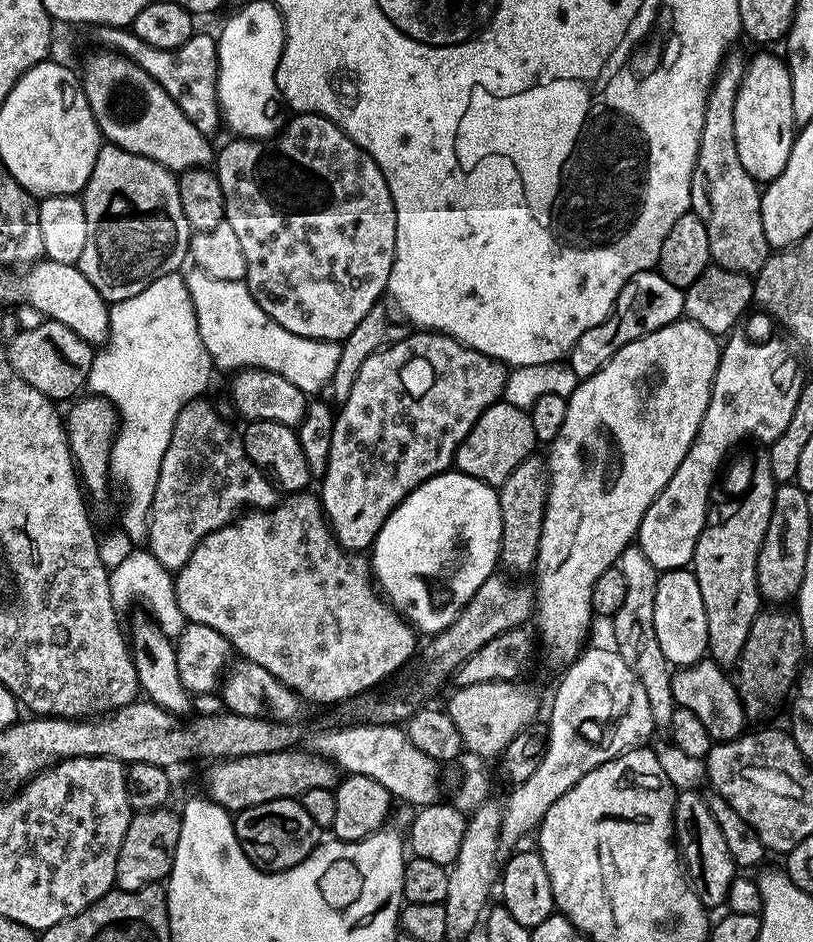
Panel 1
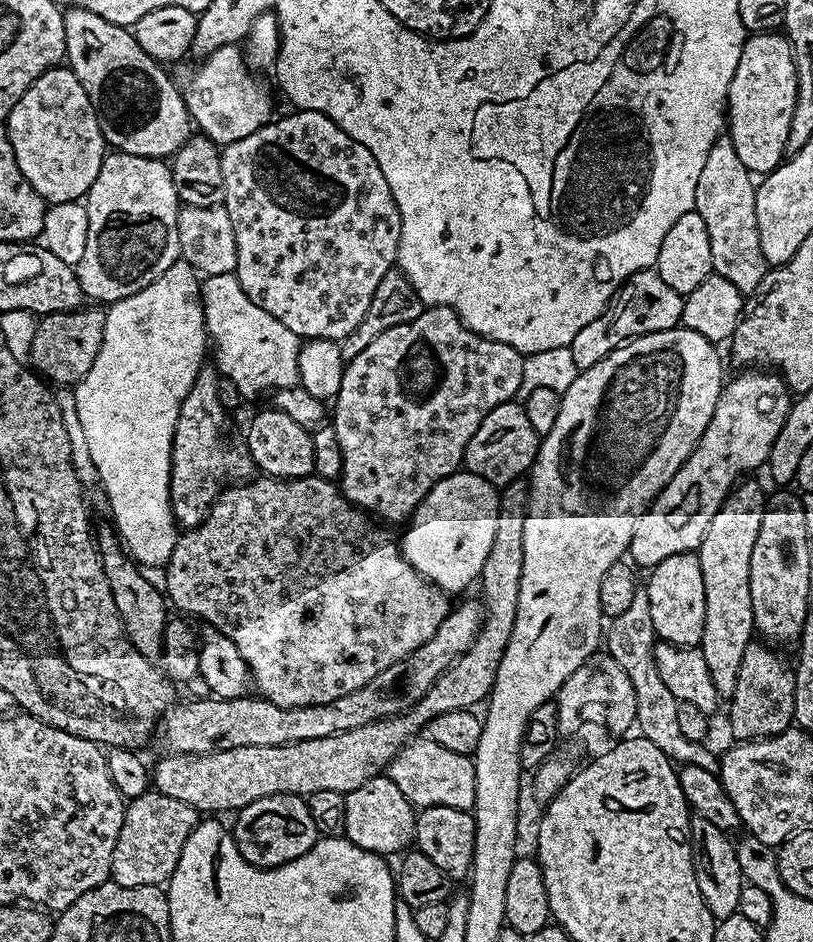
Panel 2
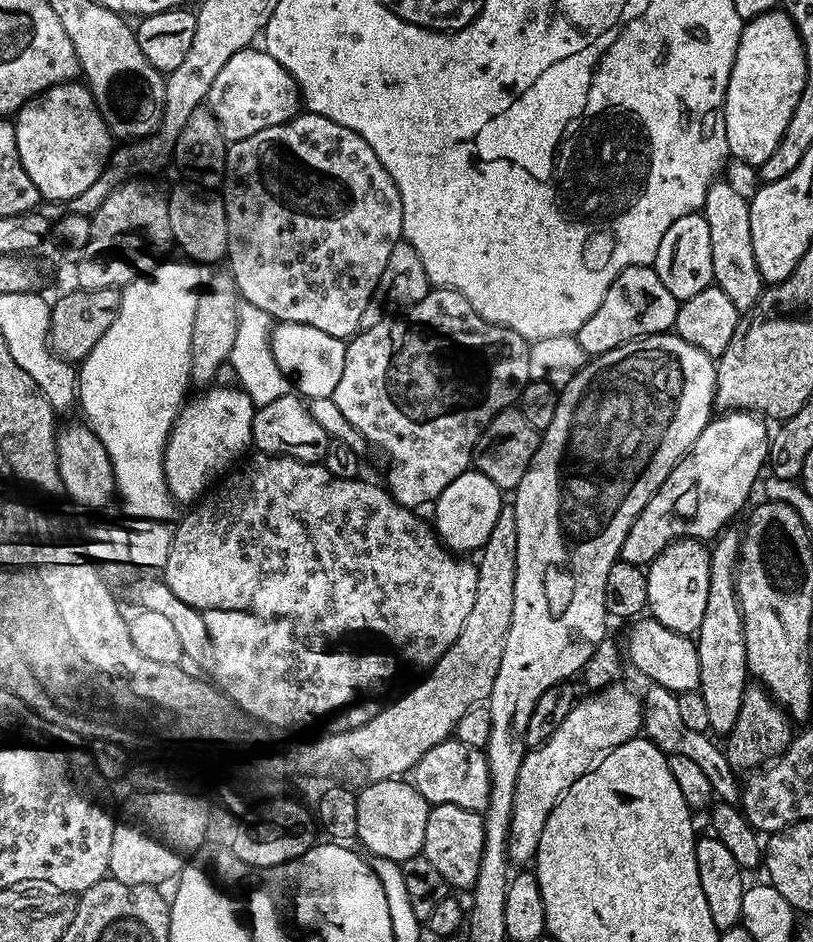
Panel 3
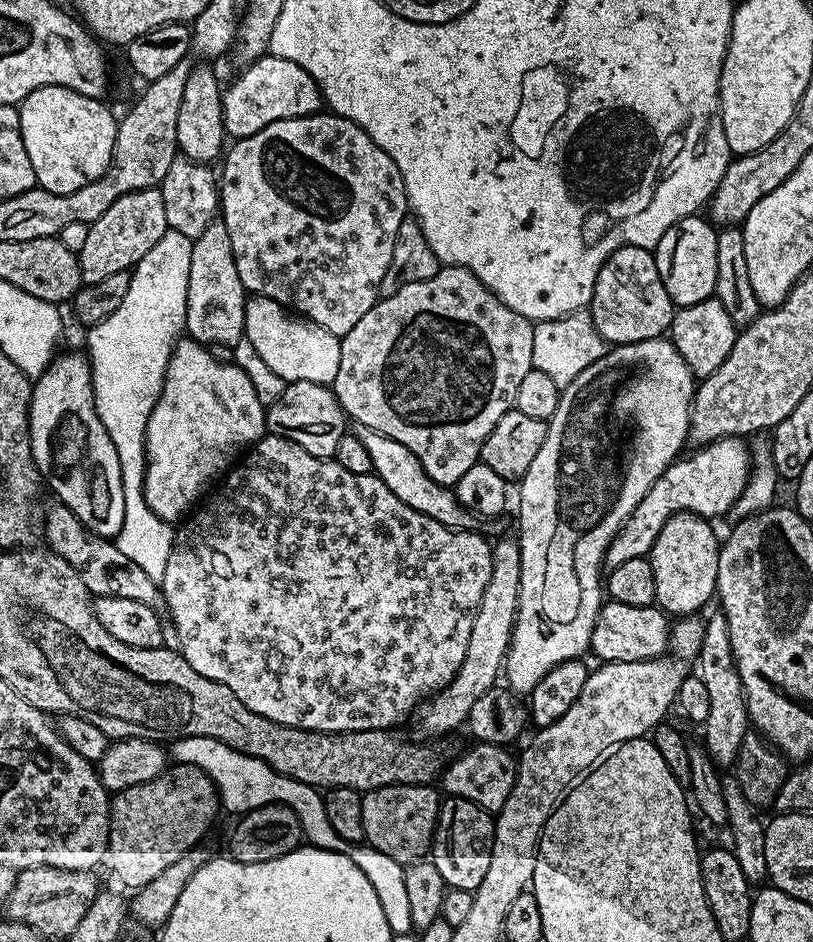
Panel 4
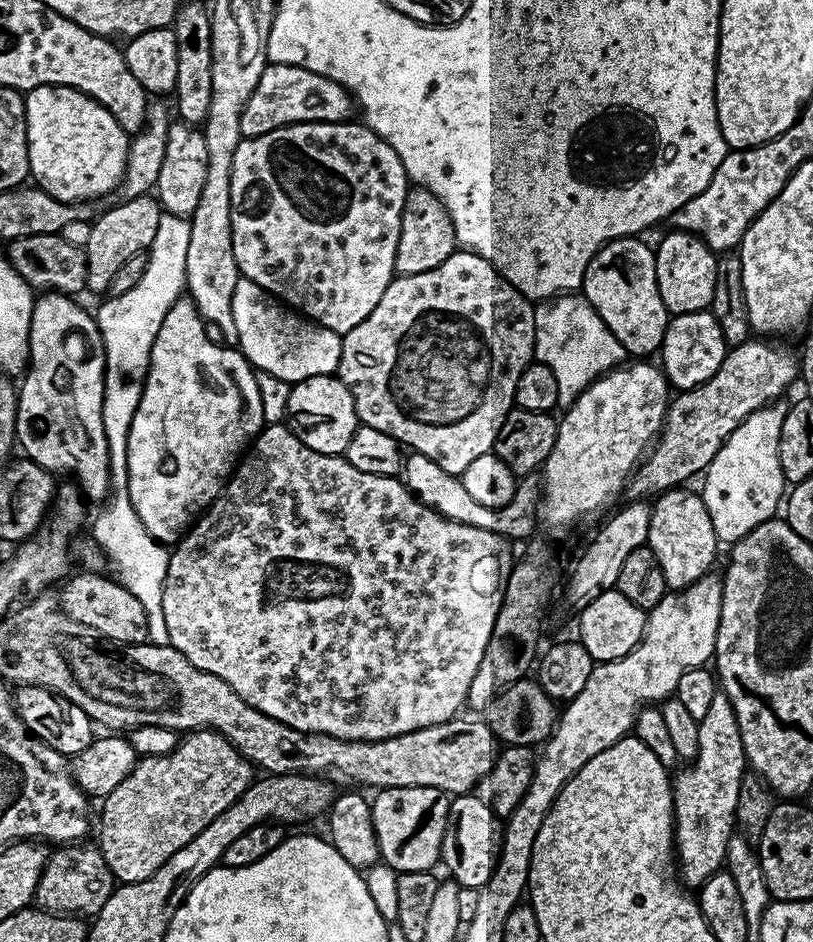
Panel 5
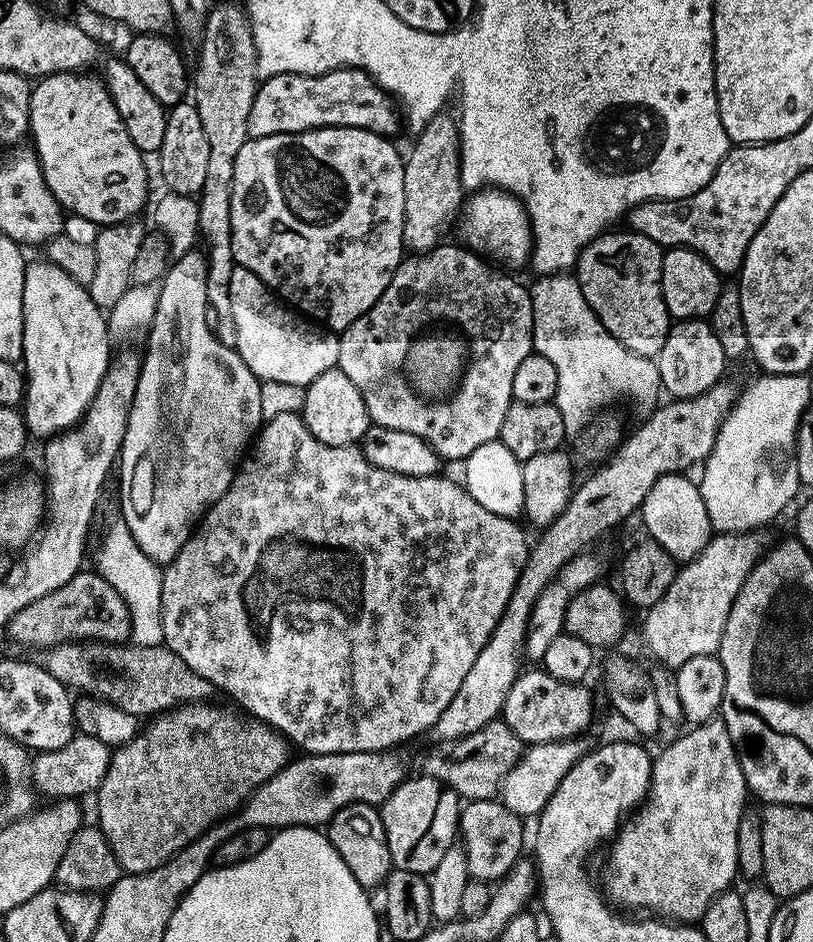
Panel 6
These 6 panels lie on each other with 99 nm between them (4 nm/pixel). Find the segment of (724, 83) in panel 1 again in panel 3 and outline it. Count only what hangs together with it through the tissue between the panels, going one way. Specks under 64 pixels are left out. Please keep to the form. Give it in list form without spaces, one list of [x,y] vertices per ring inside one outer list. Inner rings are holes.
[[[720,178],[708,187],[702,209],[702,214],[710,226],[710,258],[714,262],[712,279],[715,287],[720,288],[722,294],[726,294],[726,298],[730,298],[730,302],[734,302],[734,306],[741,314],[751,312],[766,287],[762,274],[758,270],[758,262],[754,259],[754,238],[750,238],[750,210],[748,206],[749,201],[746,196],[743,196],[734,185],[727,184],[724,178]]]

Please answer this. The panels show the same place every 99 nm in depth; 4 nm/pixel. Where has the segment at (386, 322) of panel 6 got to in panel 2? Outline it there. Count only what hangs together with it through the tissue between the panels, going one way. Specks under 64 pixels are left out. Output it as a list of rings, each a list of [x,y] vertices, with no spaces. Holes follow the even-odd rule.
[[[428,306],[418,314],[418,318],[414,318],[410,322],[402,322],[398,326],[390,326],[390,330],[382,330],[382,334],[378,334],[378,338],[374,338],[374,342],[370,342],[370,346],[366,346],[366,350],[362,350],[362,354],[358,354],[353,360],[345,363],[342,386],[334,397],[336,413],[333,416],[331,413],[330,426],[336,432],[338,444],[342,450],[342,474],[338,481],[338,487],[345,498],[357,508],[363,508],[365,512],[381,521],[407,521],[417,506],[426,498],[426,494],[430,494],[432,487],[439,480],[453,476],[463,465],[466,446],[470,442],[470,438],[474,438],[474,430],[478,430],[478,426],[482,426],[482,418],[486,418],[486,414],[490,410],[494,410],[494,406],[509,403],[519,393],[524,359],[522,353],[514,350],[512,346],[506,346],[497,340],[480,336],[477,332],[471,332],[460,321],[460,316],[453,308]]]

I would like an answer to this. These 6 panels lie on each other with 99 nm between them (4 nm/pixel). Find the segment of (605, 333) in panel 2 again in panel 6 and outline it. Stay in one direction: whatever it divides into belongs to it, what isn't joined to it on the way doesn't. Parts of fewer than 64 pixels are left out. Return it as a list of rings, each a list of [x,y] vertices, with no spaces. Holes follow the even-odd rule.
[[[616,230],[605,231],[603,236],[596,236],[588,243],[580,256],[576,260],[574,277],[580,284],[582,294],[586,302],[594,310],[594,314],[606,326],[606,330],[626,350],[634,354],[651,356],[655,358],[662,350],[662,342],[666,342],[668,329],[670,327],[670,317],[666,310],[666,302],[662,298],[662,262],[664,261],[664,252],[659,244],[654,243],[650,238],[631,230],[624,232],[612,232]]]

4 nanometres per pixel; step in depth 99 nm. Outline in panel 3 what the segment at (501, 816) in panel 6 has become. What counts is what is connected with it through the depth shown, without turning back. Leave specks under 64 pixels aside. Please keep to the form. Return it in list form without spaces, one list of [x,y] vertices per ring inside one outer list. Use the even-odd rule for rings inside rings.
[[[433,804],[426,818],[426,838],[424,851],[426,858],[438,869],[438,874],[446,878],[453,889],[471,889],[478,878],[478,866],[482,866],[482,850],[486,842],[484,817],[474,810],[466,810],[453,804]]]

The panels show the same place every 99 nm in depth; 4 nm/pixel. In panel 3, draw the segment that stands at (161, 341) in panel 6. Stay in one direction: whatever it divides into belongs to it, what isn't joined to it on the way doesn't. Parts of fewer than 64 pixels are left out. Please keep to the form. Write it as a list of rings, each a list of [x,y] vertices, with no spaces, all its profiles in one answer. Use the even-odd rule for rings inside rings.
[[[208,386],[201,392],[204,392],[201,396],[194,397],[195,395],[193,395],[181,407],[180,413],[176,415],[176,420],[172,424],[172,432],[168,435],[168,441],[164,447],[166,486],[168,487],[168,493],[172,495],[173,501],[180,506],[188,503],[188,505],[191,505],[193,502],[199,501],[225,475],[226,470],[231,469],[241,459],[239,456],[247,448],[251,449],[253,447],[252,419],[256,413],[257,405],[253,404],[249,396],[239,387]]]

